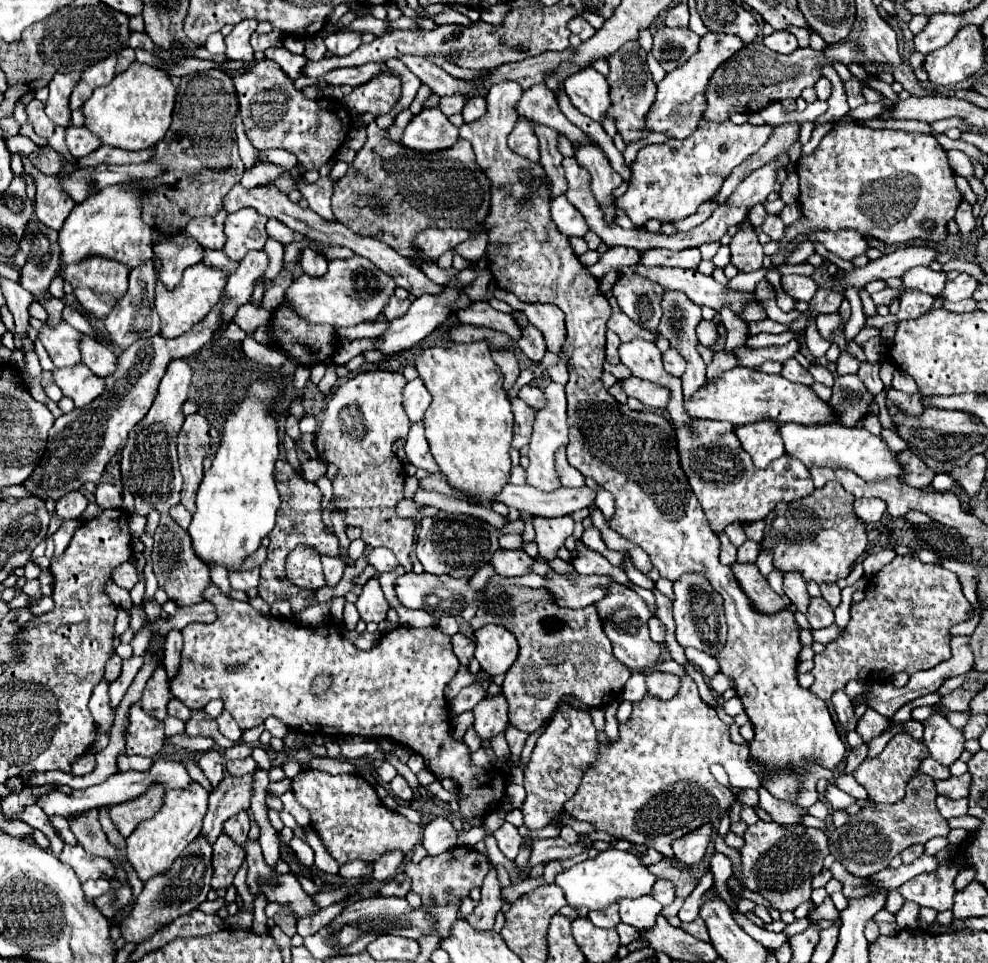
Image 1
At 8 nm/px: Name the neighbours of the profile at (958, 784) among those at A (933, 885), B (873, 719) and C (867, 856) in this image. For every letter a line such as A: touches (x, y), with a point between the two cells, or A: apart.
A: apart
B: apart
C: touches (934, 787)

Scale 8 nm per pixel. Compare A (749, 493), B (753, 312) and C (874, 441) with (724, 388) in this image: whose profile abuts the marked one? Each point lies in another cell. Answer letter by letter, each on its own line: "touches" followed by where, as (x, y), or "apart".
A: touches (714, 420)
B: apart
C: touches (807, 425)

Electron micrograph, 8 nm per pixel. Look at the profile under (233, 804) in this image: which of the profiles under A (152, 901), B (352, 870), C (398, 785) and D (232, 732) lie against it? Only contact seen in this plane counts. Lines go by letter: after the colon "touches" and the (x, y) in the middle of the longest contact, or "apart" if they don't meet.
A: touches (206, 839)
B: apart
C: apart
D: apart

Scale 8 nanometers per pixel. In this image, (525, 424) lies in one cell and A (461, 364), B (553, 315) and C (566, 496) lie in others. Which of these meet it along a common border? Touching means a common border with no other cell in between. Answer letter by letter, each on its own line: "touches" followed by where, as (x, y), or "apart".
A: touches (513, 422)
B: apart
C: apart

